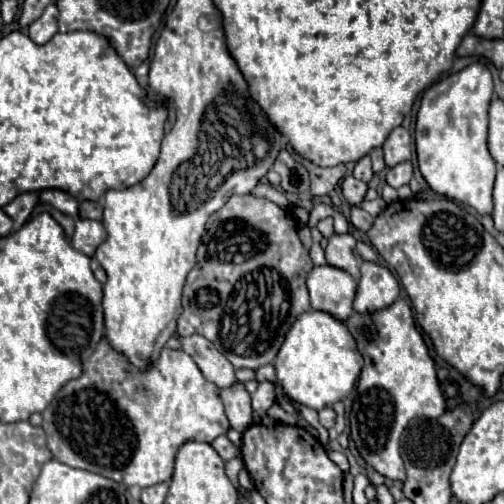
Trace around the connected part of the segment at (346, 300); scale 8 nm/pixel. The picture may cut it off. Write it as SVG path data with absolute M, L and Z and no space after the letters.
M328 264L314 266L306 284L312 308L324 308L324 312L332 312L332 316L340 316L344 322L352 316L356 280L348 272Z

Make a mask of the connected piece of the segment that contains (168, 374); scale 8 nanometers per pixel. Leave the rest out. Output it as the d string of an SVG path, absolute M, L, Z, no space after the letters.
M102 338L94 354L84 362L82 376L70 380L42 412L42 428L48 438L48 450L56 460L72 468L108 476L124 486L148 488L160 482L170 482L174 458L182 444L192 440L210 444L216 436L226 434L230 424L220 400L220 388L204 378L186 352L164 348L150 370L140 372L122 354L114 352L106 338Z

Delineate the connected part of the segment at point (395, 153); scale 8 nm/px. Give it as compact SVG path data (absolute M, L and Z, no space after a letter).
M402 126L394 128L382 148L384 148L384 160L386 160L388 168L410 160L410 156L412 156L410 132L406 128L402 128Z

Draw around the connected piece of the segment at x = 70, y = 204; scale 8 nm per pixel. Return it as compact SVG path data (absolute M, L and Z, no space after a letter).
M42 190L38 194L38 200L44 204L54 206L56 210L70 214L70 216L78 216L78 200L72 198L70 194L62 192L62 190Z

